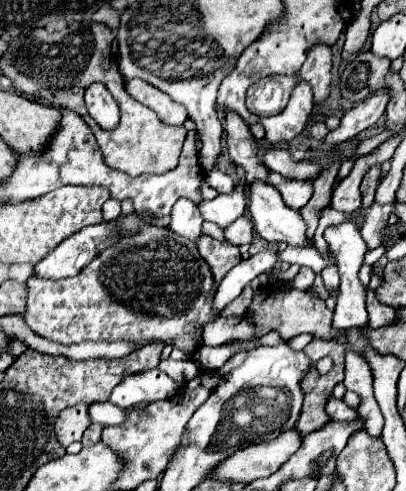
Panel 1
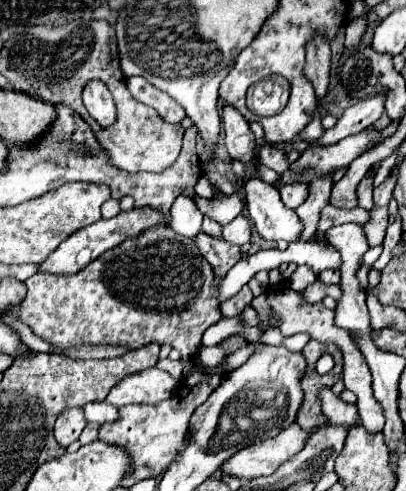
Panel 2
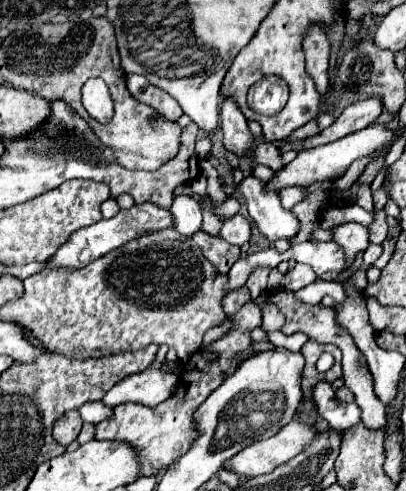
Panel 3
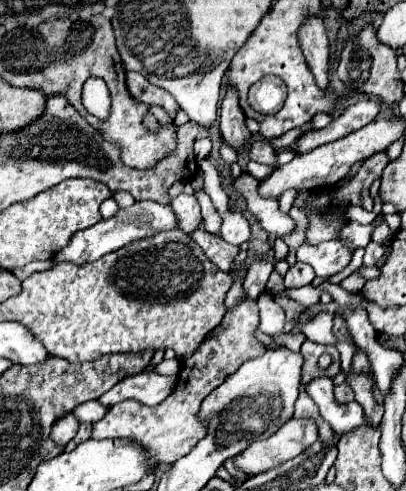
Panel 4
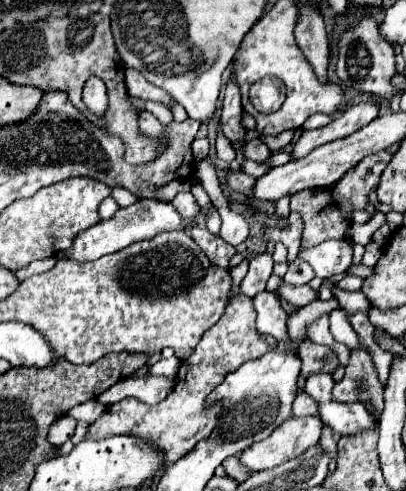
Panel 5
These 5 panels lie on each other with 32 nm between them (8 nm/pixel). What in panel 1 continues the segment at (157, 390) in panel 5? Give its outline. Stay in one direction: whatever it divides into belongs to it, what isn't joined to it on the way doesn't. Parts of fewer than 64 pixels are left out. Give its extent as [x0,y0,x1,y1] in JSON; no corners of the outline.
[110,370,174,408]

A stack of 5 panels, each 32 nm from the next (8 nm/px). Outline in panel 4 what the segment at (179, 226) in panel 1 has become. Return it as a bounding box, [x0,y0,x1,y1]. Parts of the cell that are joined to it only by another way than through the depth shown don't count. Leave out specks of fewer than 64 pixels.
[172,194,202,234]

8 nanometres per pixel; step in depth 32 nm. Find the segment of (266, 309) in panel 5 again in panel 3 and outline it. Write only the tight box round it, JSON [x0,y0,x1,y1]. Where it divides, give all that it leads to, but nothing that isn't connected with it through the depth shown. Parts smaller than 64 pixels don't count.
[262,304,284,332]

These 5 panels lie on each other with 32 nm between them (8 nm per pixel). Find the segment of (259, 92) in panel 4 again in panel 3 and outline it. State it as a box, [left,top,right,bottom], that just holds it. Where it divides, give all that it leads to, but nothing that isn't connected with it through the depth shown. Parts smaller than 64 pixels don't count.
[248,76,288,116]

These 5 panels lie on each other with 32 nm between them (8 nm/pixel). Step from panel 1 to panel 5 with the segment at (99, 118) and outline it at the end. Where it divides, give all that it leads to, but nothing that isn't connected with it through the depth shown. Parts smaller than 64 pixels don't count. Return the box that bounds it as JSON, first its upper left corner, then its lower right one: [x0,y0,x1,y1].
[82,78,106,116]

